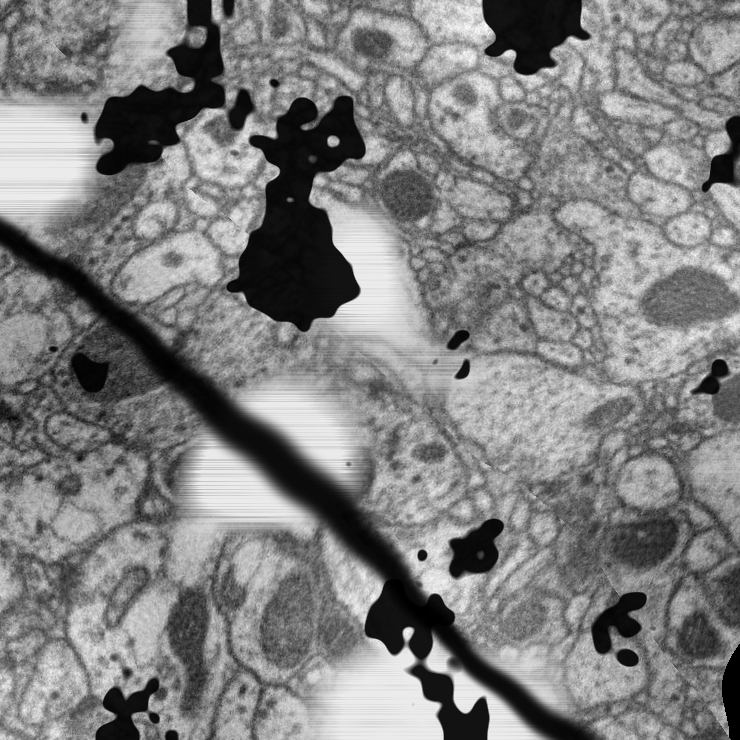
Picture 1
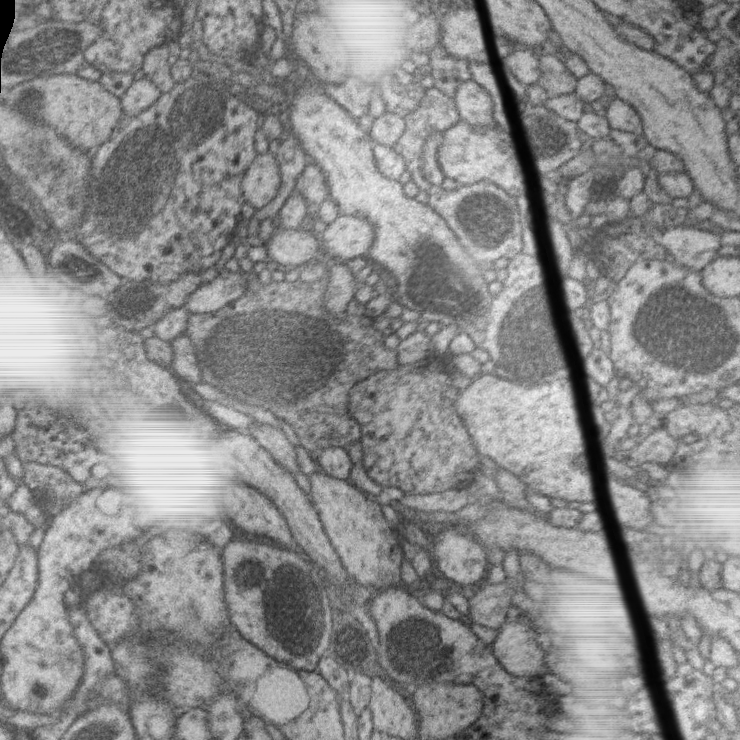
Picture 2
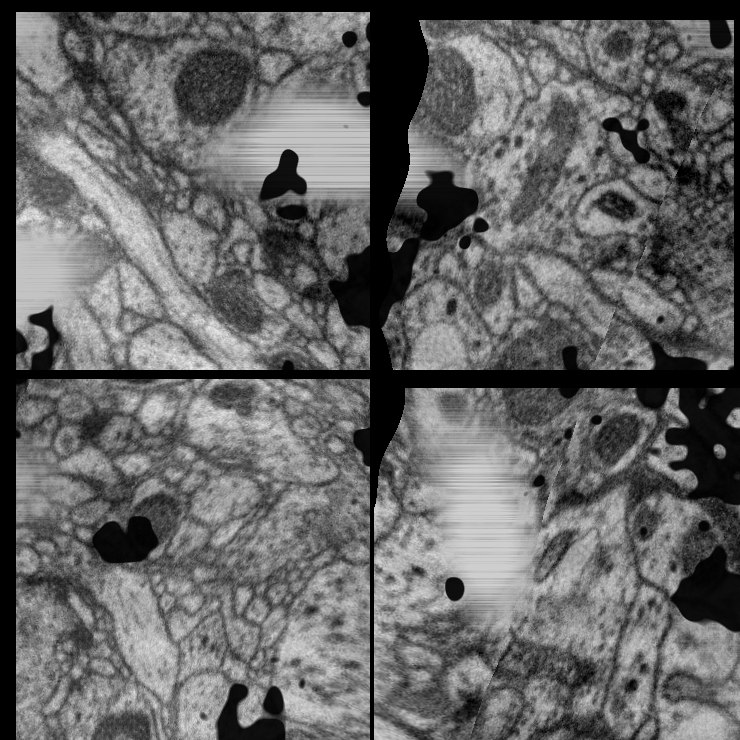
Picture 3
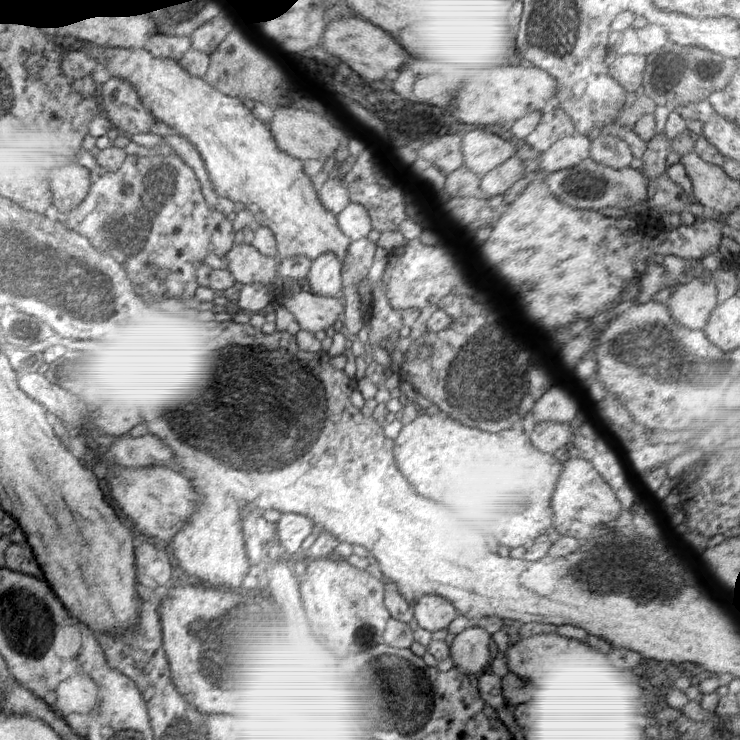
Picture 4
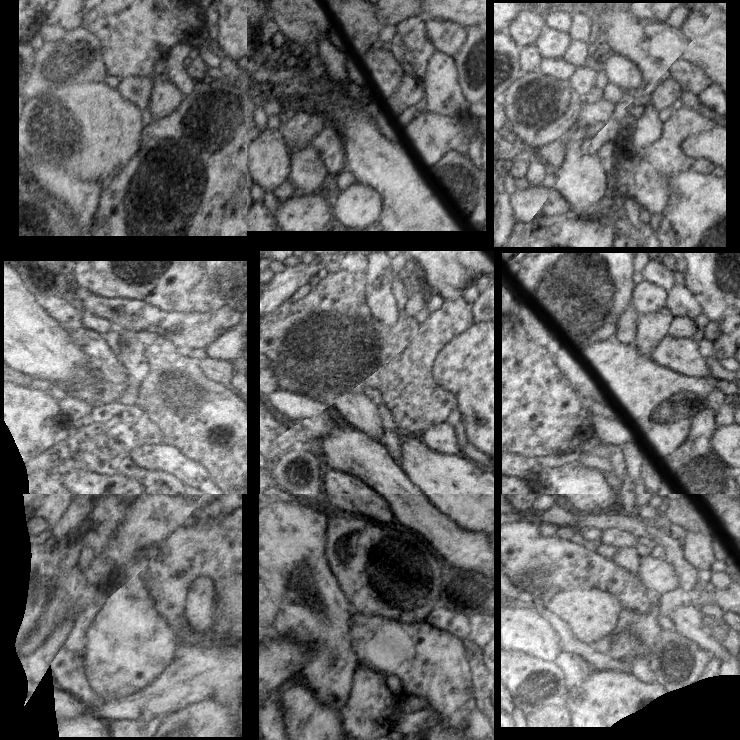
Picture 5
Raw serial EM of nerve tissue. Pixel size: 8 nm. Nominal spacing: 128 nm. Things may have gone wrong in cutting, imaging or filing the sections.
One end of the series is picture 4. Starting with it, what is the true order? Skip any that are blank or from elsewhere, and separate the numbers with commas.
4, 2, 5, 1, 3

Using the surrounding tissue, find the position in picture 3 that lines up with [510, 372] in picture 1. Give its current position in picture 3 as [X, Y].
[205, 696]

